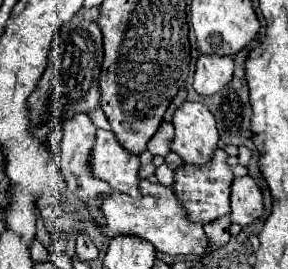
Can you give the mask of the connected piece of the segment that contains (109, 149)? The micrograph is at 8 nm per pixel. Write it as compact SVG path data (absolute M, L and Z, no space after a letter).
M103 129L97 131L97 143L91 151L91 167L93 173L107 181L115 191L139 197L139 155L127 153L115 137L115 133L107 133Z

